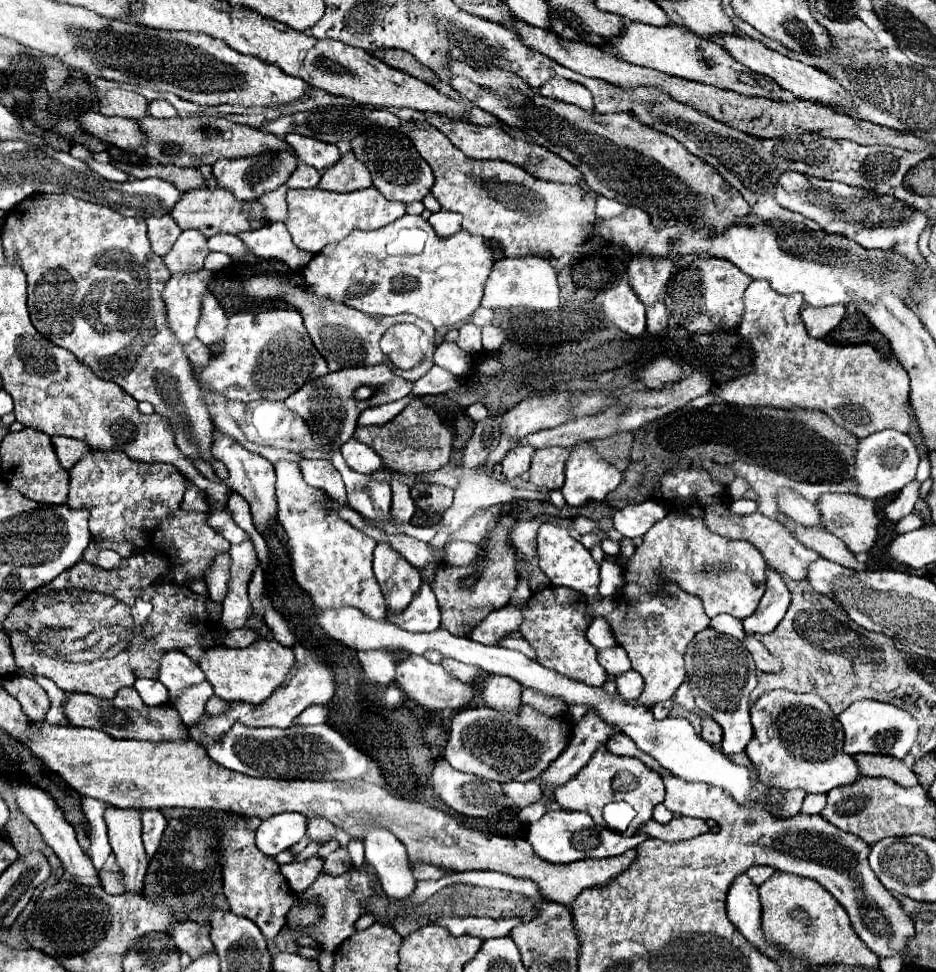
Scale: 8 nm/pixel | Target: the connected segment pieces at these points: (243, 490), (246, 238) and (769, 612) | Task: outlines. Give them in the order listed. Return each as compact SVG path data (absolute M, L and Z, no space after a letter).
M213 428L213 446L211 446L211 454L215 460L221 460L227 470L229 470L229 478L227 478L227 486L235 492L239 492L251 506L251 516L255 520L255 528L261 536L271 534L271 526L277 524L277 496L275 496L275 470L273 464L269 460L265 460L259 454L249 452L247 448L243 448L237 440L233 440L231 436L223 434L219 428Z
M281 222L265 224L259 230L241 232L239 234L239 240L257 258L279 260L279 262L287 264L291 270L305 268L309 264L309 260L313 258L307 252L299 252L299 248L291 240L291 234L289 234L287 226L281 224Z
M767 568L767 590L761 598L761 608L749 618L743 620L743 630L745 636L759 636L759 634L769 634L775 630L775 626L783 620L787 608L789 608L789 590L773 568Z

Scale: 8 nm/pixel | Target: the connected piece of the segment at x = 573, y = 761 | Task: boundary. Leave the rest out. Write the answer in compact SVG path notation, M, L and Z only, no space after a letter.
M587 712L583 720L573 728L565 752L561 752L561 756L541 774L541 790L549 786L551 792L555 786L571 780L589 762L597 746L603 746L615 732L617 728L613 728L611 724L603 724L597 714Z

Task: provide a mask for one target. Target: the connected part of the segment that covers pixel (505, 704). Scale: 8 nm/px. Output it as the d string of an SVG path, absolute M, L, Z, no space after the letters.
M489 676L483 686L483 700L489 708L499 712L517 710L523 706L521 684L517 684L517 680L509 680L507 676Z

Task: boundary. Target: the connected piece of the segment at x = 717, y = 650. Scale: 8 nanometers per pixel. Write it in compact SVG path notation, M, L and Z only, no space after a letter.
M705 628L705 632L699 632L689 642L685 654L685 668L691 692L695 696L695 704L723 728L721 750L725 754L743 752L753 736L749 722L749 694L757 686L757 670L745 644L729 634Z

